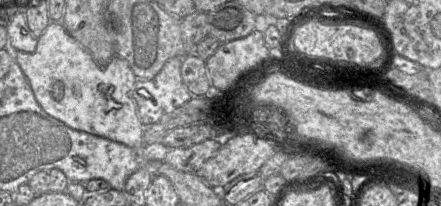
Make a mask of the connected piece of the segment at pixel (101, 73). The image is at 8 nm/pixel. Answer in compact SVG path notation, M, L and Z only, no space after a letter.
M51 21L38 37L35 51L33 53L17 51L16 61L29 82L37 102L50 116L72 129L107 138L131 148L148 145L142 142L144 125L138 117L133 100L133 88L138 79L123 58L116 55L108 64L100 66L66 31L61 22Z

